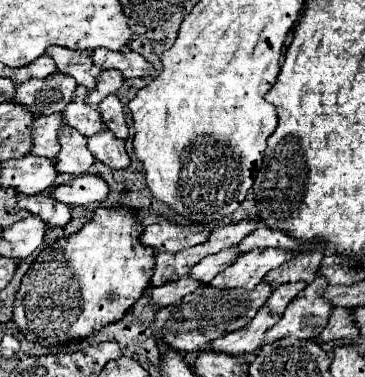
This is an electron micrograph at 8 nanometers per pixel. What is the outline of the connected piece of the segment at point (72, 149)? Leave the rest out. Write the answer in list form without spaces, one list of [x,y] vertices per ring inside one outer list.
[[[61,128],[61,152],[55,160],[57,170],[67,174],[85,174],[93,162],[95,156],[87,150],[87,138],[75,128]]]

